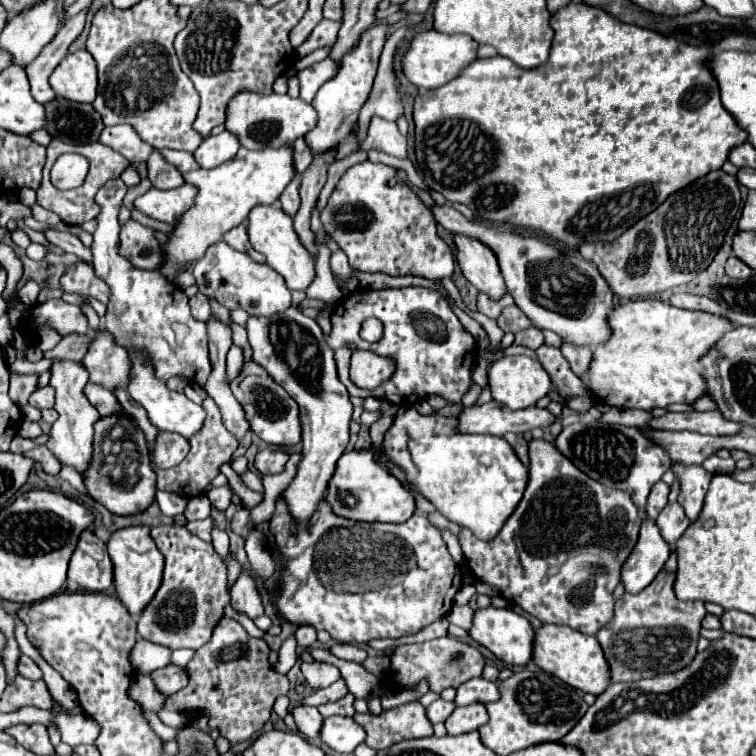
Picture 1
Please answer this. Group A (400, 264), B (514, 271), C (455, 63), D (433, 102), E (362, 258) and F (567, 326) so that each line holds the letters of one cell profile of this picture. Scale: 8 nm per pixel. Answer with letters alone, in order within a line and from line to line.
A E
B F
C
D

